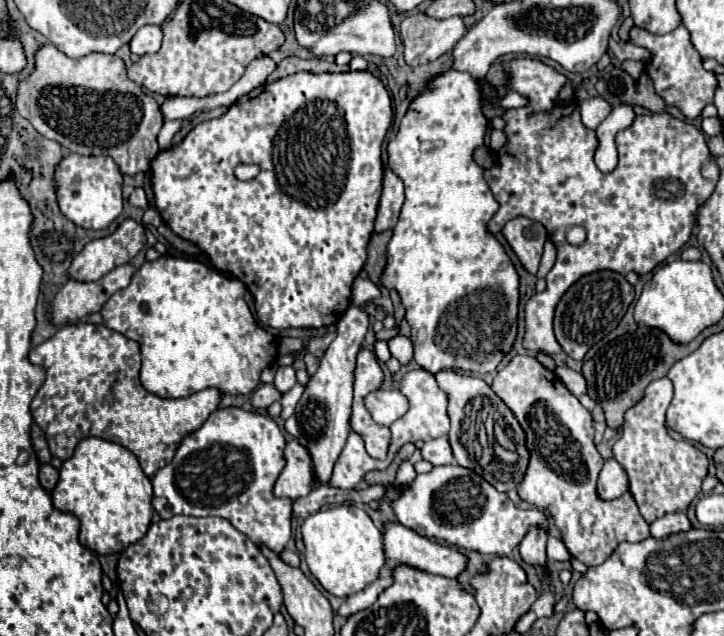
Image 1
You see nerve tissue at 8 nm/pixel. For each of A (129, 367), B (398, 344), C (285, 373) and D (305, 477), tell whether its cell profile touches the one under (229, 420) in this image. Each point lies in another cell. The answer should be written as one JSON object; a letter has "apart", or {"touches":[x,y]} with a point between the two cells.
{"A":{"touches":[182,441]},"B":"apart","C":"apart","D":{"touches":[278,477]}}

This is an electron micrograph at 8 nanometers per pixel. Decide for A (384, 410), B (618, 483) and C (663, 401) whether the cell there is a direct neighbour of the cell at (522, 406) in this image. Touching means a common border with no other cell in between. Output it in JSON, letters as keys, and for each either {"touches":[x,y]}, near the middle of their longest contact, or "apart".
{"A":"apart","B":{"touches":[596,489]},"C":{"touches":[637,507]}}

